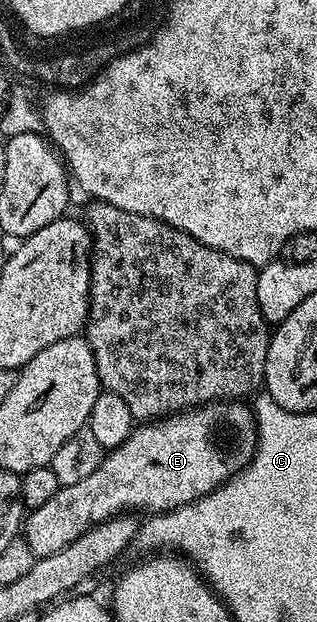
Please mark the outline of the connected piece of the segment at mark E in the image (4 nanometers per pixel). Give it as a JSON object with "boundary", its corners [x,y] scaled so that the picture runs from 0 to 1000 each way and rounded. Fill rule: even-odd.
{"boundary":[[[685,640],[628,656],[596,656],[590,662],[558,662],[552,669],[521,669],[511,675],[420,686],[397,711],[350,722],[284,768],[233,775],[233,781],[189,783],[158,807],[98,818],[69,844],[69,865],[120,897],[183,891],[183,884],[233,871],[233,865],[259,865],[259,859],[300,842],[394,826],[533,823],[662,794],[779,752],[808,727],[808,703],[789,698],[789,685],[808,680],[808,664],[770,650],[779,648],[744,640]]]}

